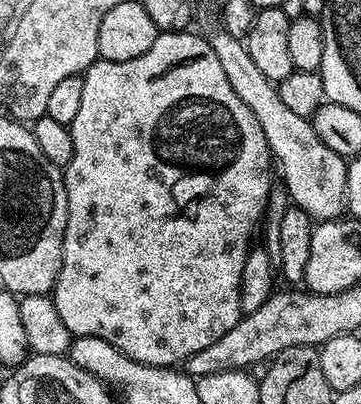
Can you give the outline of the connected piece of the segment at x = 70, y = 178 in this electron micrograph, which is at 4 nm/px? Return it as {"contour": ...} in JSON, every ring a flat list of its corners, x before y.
{"contour":[[186,30,159,33,152,48,148,48,144,56,119,62,99,60,81,75,84,93,76,112,76,120,72,120,69,127,74,151,72,160,64,167,66,227,62,267,52,291,56,312,60,312,60,320,64,320,64,328,68,328,71,336,96,336,100,340,108,340,112,348,124,352,124,356,140,364,171,368,185,363,196,352,208,348,208,344,216,344,216,340,220,340,220,336,224,336,224,332,228,332,228,328,235,326,242,317,240,276,244,272,246,253,252,249,250,237,263,221,272,185,272,155,264,136,264,128,260,128,248,104,244,104,244,100,240,100,240,96,232,92,232,84,228,84,228,76,224,76,220,56,212,52,201,33,190,33]]}

